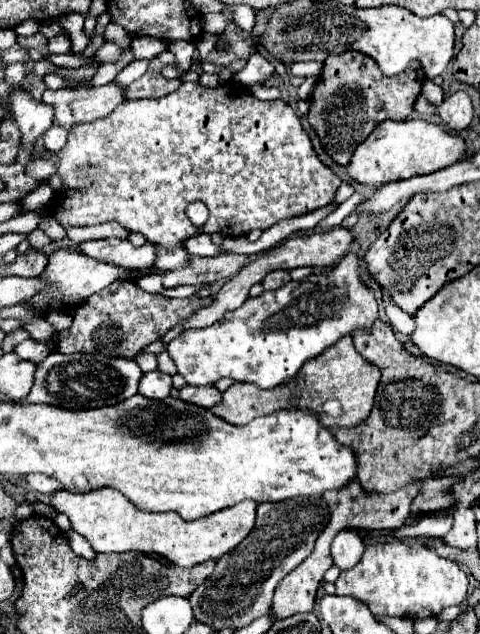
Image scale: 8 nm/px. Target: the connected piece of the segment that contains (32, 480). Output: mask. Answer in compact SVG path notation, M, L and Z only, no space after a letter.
M30 474L30 476L26 476L26 482L32 486L32 490L44 492L44 494L52 494L62 488L62 484L58 484L56 480L52 480L50 476L44 476L44 474Z

